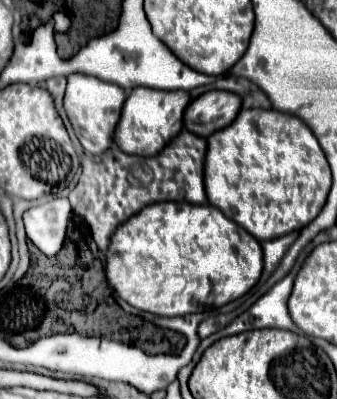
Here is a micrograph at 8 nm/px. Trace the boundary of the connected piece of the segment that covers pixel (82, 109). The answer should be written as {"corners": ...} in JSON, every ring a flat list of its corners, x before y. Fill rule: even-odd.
{"corners":[[82,74,68,76,64,108,76,132,76,138,80,140,86,152,100,156,110,148,110,144,114,142,114,130,120,120,124,100,126,100,126,92,116,84,110,84,92,76,82,76]]}

